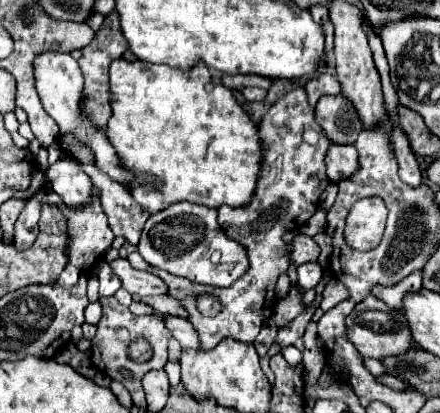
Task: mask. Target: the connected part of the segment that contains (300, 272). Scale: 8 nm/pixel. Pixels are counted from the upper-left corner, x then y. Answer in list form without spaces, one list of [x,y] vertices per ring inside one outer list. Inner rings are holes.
[[[305,262],[297,268],[297,282],[303,290],[309,290],[309,288],[315,288],[321,280],[321,266],[317,262]]]

